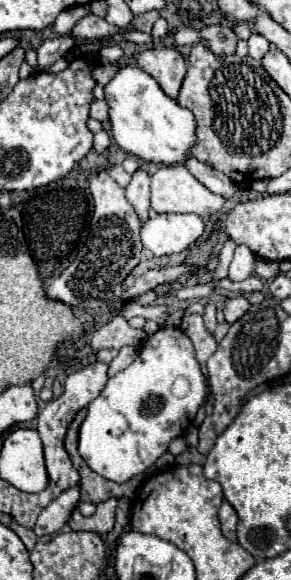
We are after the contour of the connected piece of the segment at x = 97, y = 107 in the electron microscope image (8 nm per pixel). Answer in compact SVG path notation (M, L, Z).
M97 100L97 102L91 104L89 116L95 118L95 120L99 120L99 122L105 122L105 120L109 118L109 116L107 116L107 110L109 110L109 106L105 104L105 100Z

